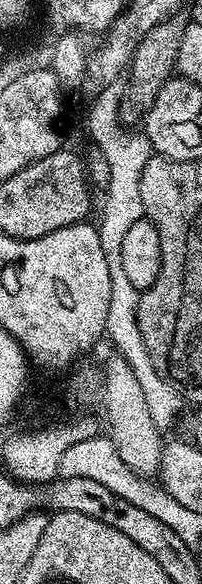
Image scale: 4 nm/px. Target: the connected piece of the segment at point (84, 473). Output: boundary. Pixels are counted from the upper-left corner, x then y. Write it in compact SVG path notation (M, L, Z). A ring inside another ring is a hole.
M98 433L88 440L69 445L69 449L61 456L59 475L64 479L89 477L89 481L105 485L105 489L117 493L117 497L125 497L125 501L137 505L137 509L145 509L145 513L157 517L157 521L168 522L169 516L163 511L172 510L171 494L148 476L133 473L133 469L129 469L129 465L125 465L125 461L121 459L121 453L117 453L117 445L113 445L106 434Z

